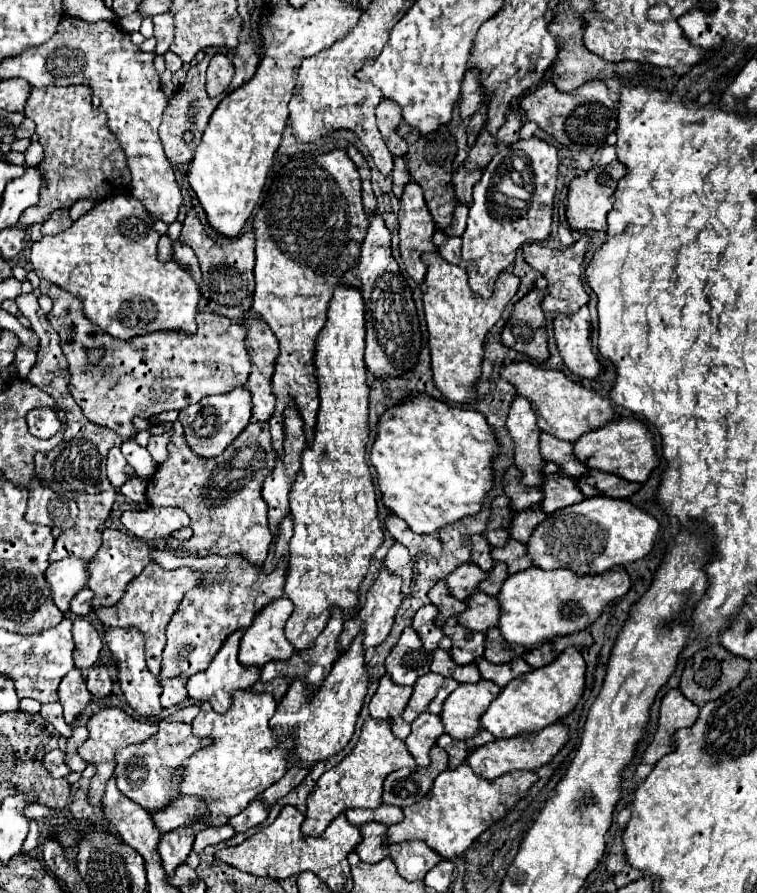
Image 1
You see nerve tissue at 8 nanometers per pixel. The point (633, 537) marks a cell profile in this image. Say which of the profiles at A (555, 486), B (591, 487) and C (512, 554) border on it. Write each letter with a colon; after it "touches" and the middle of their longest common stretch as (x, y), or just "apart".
A: touches (566, 506)
B: touches (610, 496)
C: touches (527, 554)

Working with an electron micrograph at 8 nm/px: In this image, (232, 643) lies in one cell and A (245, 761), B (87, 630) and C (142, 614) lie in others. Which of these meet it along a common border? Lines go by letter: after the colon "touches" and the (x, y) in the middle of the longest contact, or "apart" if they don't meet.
A: touches (230, 706)
B: apart
C: apart

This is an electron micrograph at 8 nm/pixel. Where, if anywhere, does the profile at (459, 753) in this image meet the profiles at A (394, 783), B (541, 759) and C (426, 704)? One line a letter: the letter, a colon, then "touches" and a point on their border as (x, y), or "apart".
A: touches (446, 753)
B: touches (478, 747)
C: apart

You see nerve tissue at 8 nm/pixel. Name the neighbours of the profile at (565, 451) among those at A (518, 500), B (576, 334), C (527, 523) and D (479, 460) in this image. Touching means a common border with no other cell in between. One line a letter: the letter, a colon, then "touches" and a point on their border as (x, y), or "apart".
A: apart
B: apart
C: apart
D: apart

